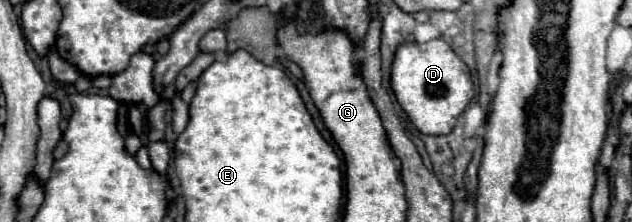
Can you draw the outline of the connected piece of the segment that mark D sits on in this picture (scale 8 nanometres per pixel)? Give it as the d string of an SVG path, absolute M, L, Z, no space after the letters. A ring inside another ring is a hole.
M442 38L424 44L410 42L398 46L392 62L390 86L396 94L398 104L408 114L412 124L422 134L432 136L450 134L456 124L456 118L474 98L474 84L468 66L454 54L450 44L446 44Z

